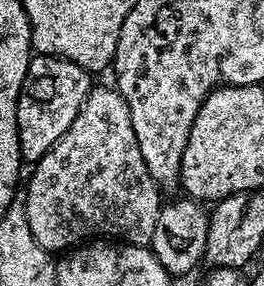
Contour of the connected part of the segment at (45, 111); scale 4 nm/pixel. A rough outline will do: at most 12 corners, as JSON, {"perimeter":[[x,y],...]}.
{"perimeter":[[31,59],[16,110],[23,161],[37,162],[76,122],[91,73]]}

